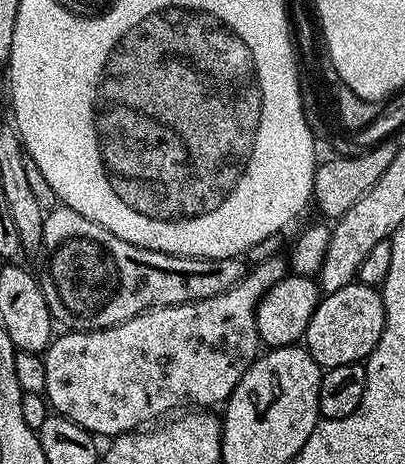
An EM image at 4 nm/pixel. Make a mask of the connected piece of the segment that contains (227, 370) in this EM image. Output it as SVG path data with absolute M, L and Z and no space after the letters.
M279 255L253 264L244 278L230 287L230 291L222 291L222 295L185 305L149 309L111 329L61 332L61 337L59 334L42 354L46 367L43 396L59 416L78 423L87 433L100 439L135 433L177 411L188 411L193 407L208 411L216 407L212 405L223 406L261 352L262 342L256 326L258 303L274 283L289 273L287 260Z

